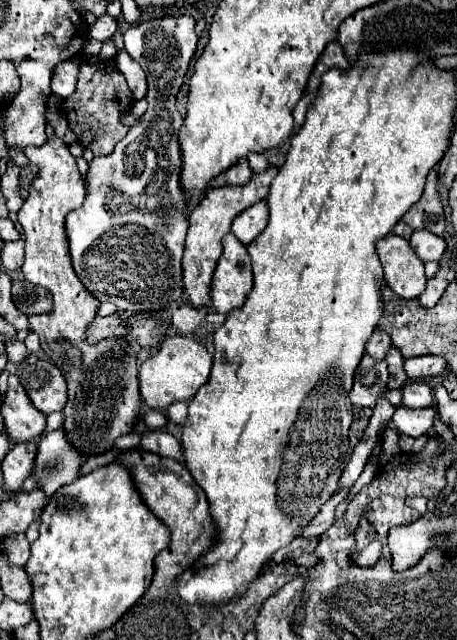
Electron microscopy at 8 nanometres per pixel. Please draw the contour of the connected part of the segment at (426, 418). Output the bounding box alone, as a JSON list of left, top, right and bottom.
[393,407,435,437]

